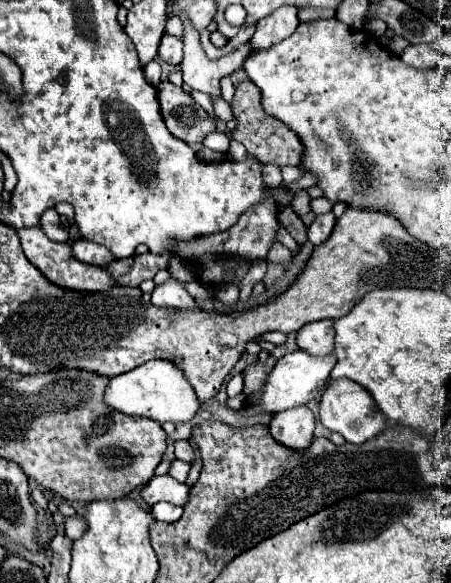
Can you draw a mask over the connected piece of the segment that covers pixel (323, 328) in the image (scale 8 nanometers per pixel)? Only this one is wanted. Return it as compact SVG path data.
M333 319L313 321L297 331L297 347L313 357L329 355L333 351Z

